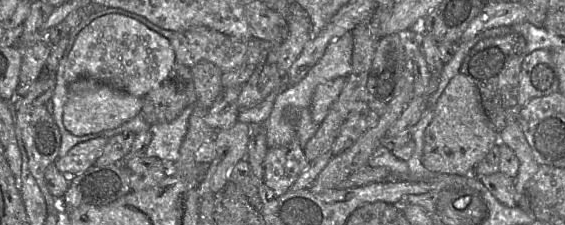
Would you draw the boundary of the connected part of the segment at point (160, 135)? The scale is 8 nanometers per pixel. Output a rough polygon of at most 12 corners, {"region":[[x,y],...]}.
{"region":[[195,105],[169,123],[152,125],[145,157],[169,169],[180,147]]}

